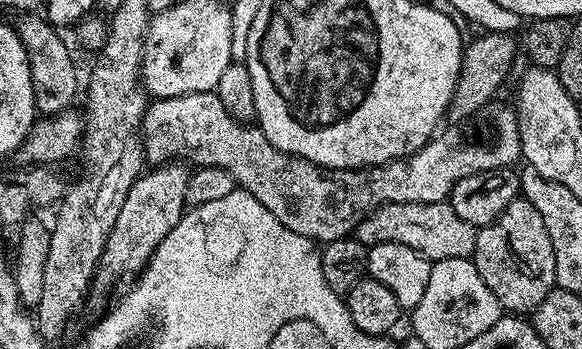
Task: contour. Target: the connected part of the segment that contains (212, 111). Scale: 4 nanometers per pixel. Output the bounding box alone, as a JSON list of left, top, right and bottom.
[139,91,522,242]

